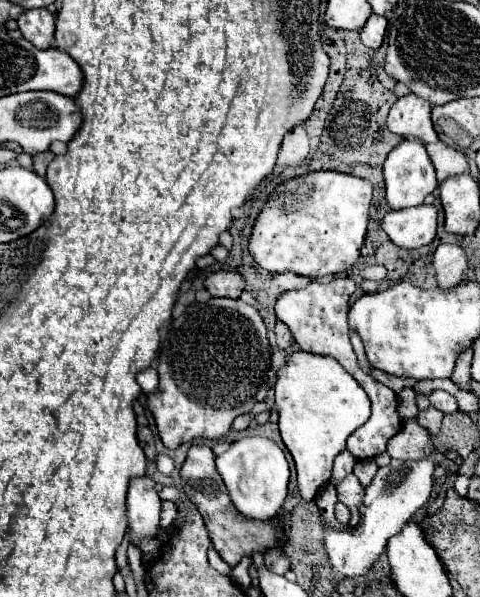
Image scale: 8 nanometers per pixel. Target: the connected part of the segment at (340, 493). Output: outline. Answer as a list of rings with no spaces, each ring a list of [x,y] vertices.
[[[351,473],[347,475],[339,485],[337,485],[337,497],[341,503],[345,503],[349,509],[351,509],[351,523],[349,525],[357,525],[361,521],[361,515],[359,515],[359,507],[363,503],[363,497],[365,497],[365,487],[359,483],[359,479]]]

